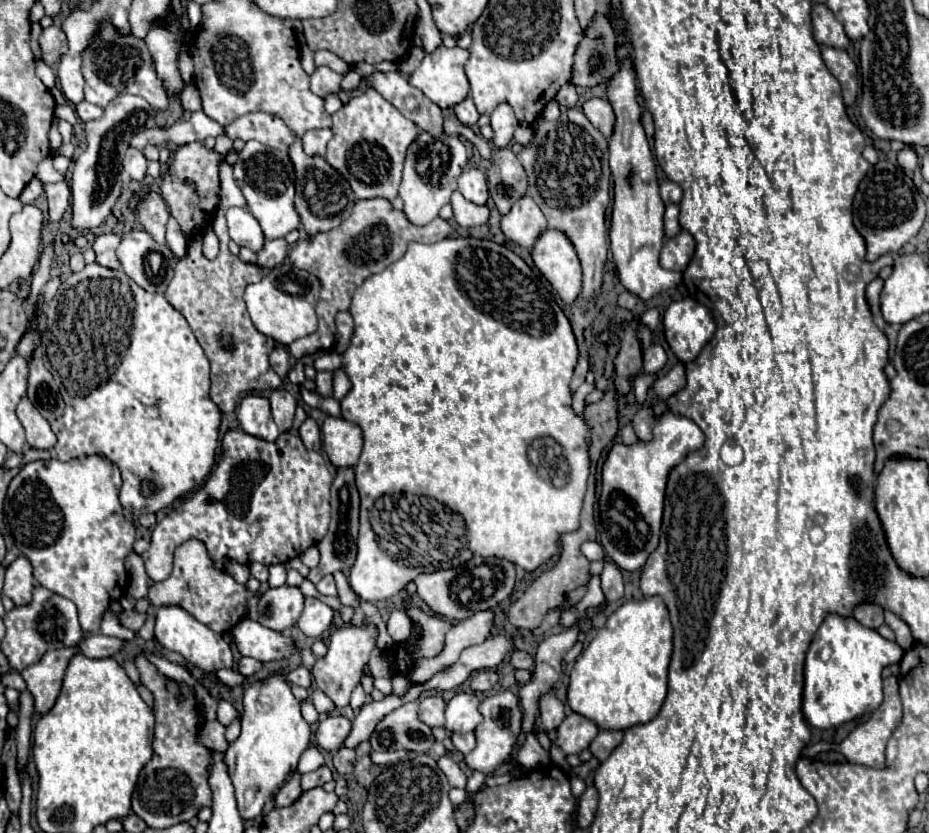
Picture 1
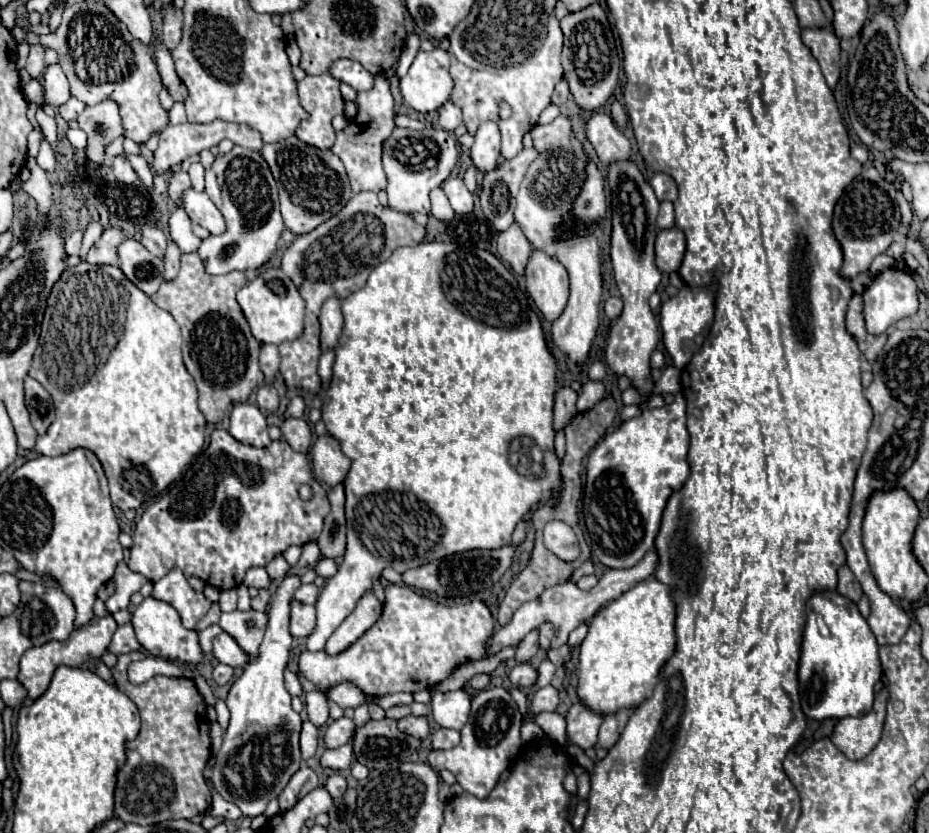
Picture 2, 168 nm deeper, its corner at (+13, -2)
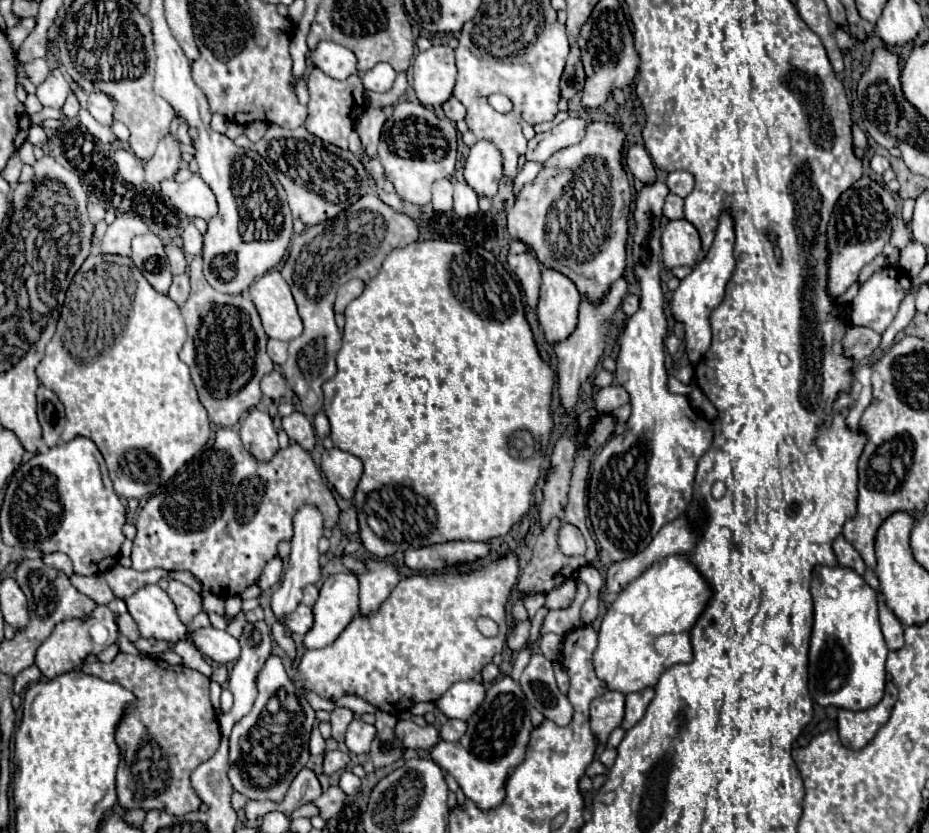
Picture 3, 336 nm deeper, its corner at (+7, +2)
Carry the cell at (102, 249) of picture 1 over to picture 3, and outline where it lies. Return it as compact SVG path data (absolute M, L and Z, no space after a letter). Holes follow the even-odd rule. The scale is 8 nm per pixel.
M118 217L106 231L98 253L104 255L130 255L130 241L140 235L148 233L148 227L138 219L138 217Z

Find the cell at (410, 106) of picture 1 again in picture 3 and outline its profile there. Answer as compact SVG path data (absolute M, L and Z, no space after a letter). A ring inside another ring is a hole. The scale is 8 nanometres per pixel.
M322 41L314 51L310 51L308 57L318 69L322 69L326 75L334 79L344 81L350 75L360 75L356 67L356 55L338 43Z

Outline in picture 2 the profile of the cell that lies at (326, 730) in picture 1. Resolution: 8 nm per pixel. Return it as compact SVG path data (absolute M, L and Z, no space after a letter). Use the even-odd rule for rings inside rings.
M342 717L338 721L330 721L328 723L326 735L324 735L324 743L326 743L326 747L336 749L336 747L346 745L354 737L354 733L356 733L354 721L348 719L348 717Z

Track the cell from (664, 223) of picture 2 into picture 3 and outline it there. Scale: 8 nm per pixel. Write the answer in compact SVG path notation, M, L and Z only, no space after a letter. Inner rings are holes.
M670 193L666 197L666 205L664 205L664 215L668 219L682 219L684 217L684 199Z

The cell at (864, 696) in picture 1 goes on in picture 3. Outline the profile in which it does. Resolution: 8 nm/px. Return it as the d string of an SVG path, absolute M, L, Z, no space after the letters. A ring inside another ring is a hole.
M818 565L812 571L812 585L810 593L814 599L814 629L810 641L810 695L822 707L838 707L850 711L864 711L880 703L884 695L886 683L886 655L888 647L884 643L880 623L878 623L878 597L876 591L852 569L836 567L822 567Z

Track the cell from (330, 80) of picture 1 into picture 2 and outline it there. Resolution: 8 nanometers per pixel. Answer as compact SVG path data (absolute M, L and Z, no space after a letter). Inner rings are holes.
M306 75L298 83L300 103L310 115L296 129L296 137L318 149L330 149L334 145L336 133L332 129L332 119L344 113L344 99L340 95L340 83L324 75Z

